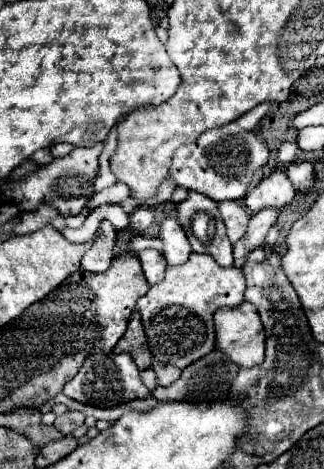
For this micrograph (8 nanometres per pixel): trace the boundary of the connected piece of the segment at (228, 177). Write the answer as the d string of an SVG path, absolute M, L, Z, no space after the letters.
M229 122L225 126L207 130L197 142L181 146L173 160L171 160L171 178L187 188L201 192L215 202L223 200L235 200L235 198L245 198L253 172L267 164L269 160L269 150L267 146L253 134L243 128L239 128L235 122Z

